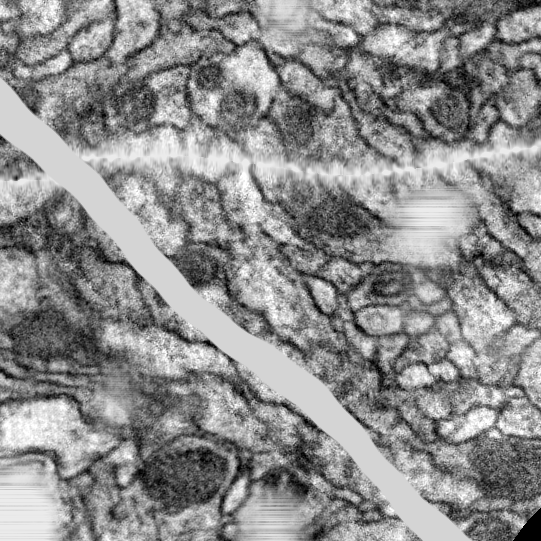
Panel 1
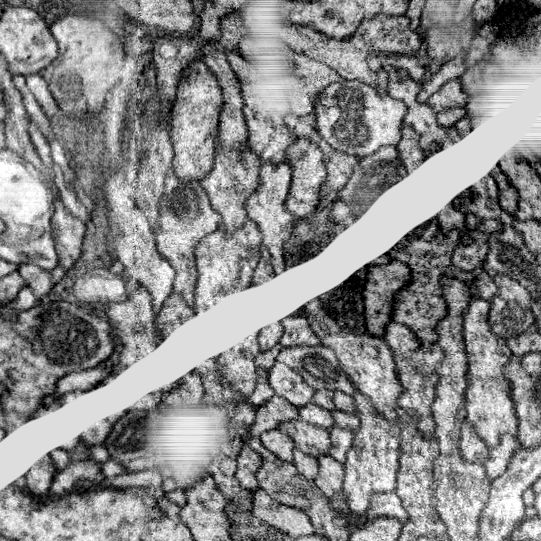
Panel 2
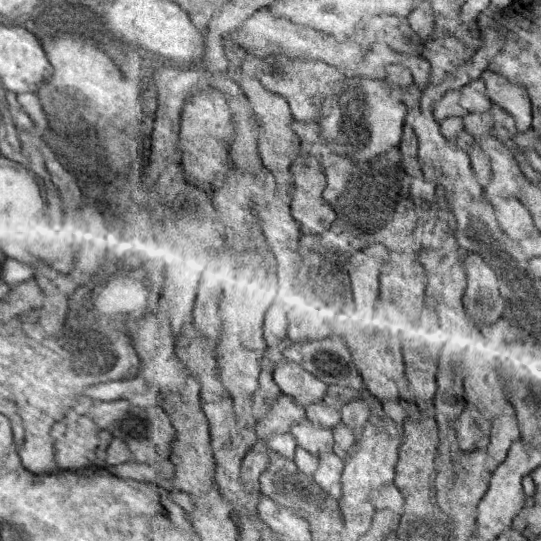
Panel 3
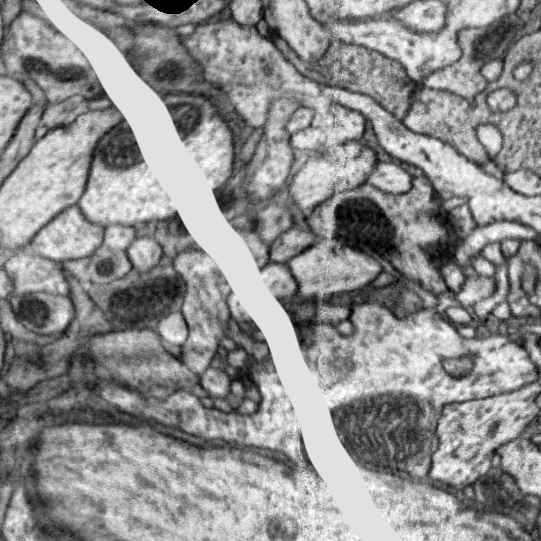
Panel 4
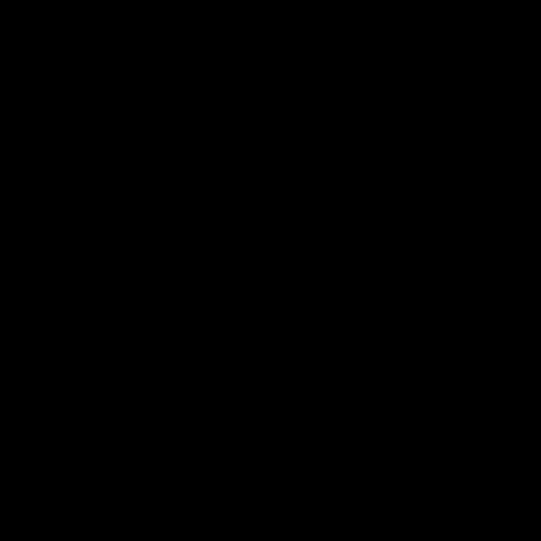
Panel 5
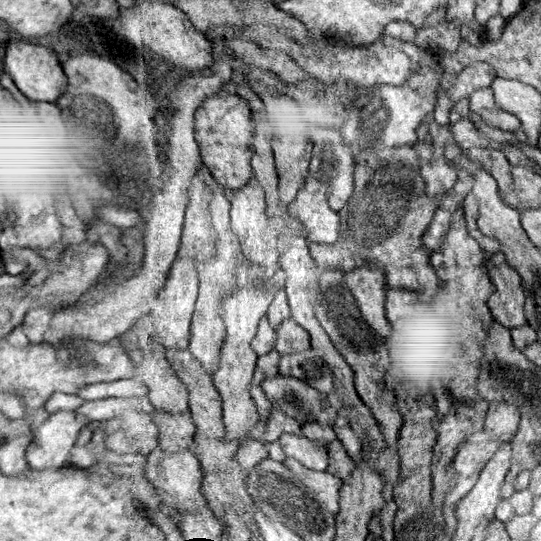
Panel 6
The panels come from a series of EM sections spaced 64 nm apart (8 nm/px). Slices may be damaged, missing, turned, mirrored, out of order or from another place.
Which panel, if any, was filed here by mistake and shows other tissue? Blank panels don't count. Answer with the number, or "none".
4

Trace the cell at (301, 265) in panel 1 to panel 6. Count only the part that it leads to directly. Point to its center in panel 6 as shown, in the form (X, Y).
(279, 310)

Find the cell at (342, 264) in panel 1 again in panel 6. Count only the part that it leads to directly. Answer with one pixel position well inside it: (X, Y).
(292, 339)

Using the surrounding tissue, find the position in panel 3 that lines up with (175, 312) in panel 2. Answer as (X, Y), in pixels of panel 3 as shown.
(196, 329)

